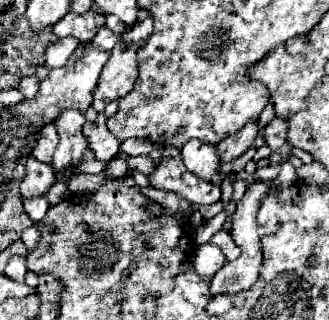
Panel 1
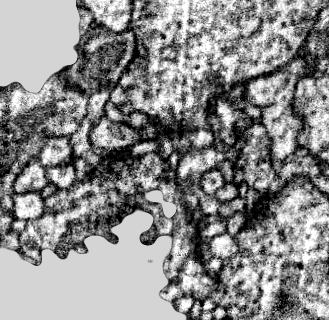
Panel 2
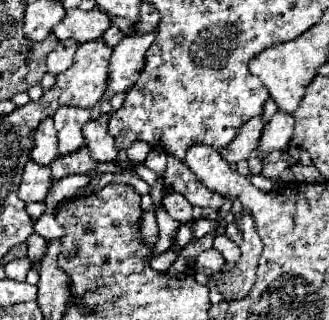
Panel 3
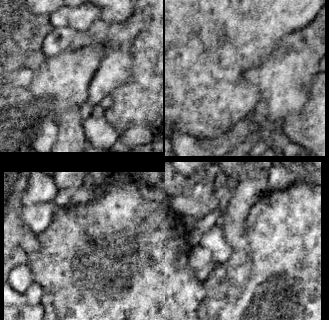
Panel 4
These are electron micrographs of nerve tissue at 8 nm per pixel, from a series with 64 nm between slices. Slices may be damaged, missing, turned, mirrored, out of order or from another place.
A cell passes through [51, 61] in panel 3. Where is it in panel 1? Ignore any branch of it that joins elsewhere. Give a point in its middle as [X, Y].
[58, 55]

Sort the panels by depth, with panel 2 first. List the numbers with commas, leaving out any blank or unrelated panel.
2, 4, 1, 3

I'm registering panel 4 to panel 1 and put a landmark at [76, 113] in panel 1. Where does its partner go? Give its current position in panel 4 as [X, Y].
[74, 105]

